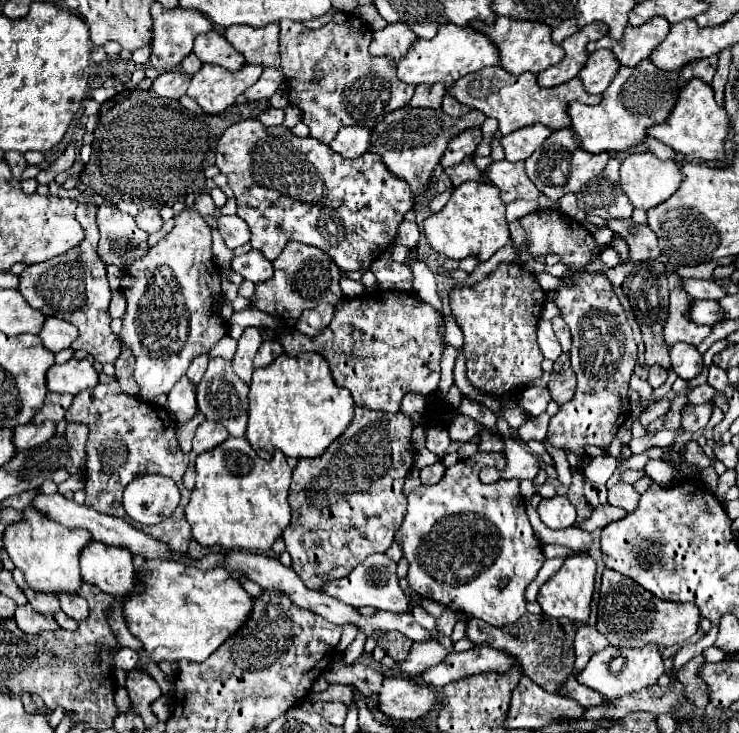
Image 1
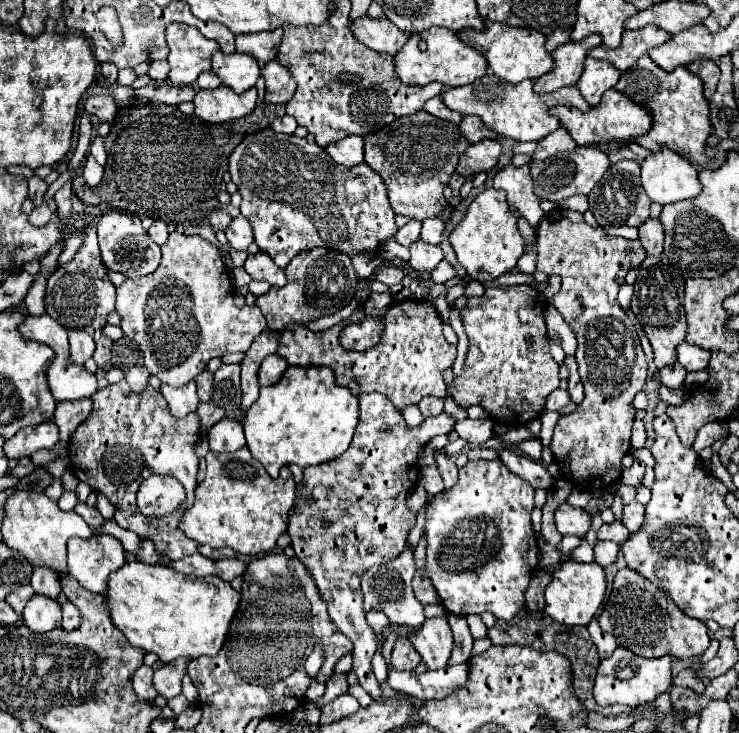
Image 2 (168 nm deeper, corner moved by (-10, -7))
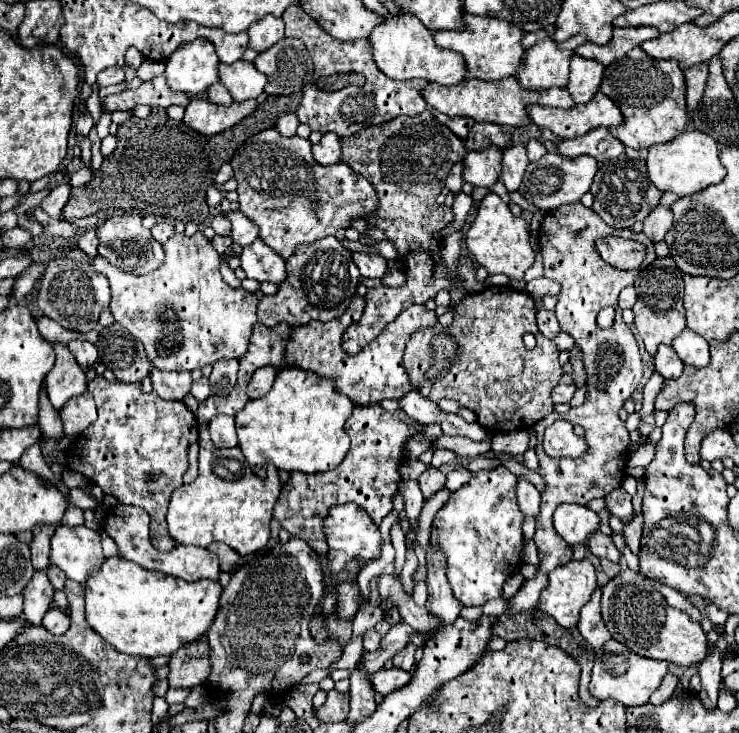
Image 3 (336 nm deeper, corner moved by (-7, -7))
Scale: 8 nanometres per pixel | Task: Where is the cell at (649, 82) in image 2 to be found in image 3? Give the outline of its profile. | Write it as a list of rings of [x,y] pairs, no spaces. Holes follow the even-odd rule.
[[[632,48],[622,60],[606,66],[600,92],[604,92],[608,98],[612,98],[616,102],[616,106],[622,110],[624,124],[612,126],[610,132],[628,148],[640,150],[640,148],[650,148],[652,144],[664,144],[664,142],[676,138],[678,134],[682,134],[690,122],[686,100],[684,100],[686,80],[684,80],[682,68],[674,60],[654,60],[642,48]]]

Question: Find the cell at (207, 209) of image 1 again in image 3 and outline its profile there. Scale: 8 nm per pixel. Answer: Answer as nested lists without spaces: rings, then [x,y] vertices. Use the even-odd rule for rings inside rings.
[[[218,214],[212,218],[212,228],[216,230],[216,234],[228,236],[230,234],[230,220],[224,214]]]

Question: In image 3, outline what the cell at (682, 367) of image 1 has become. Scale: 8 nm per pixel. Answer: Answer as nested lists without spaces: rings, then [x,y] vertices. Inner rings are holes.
[[[684,330],[674,342],[672,348],[676,350],[678,358],[682,360],[684,366],[694,366],[694,368],[704,368],[710,362],[710,352],[708,352],[708,342],[694,334],[692,330]]]

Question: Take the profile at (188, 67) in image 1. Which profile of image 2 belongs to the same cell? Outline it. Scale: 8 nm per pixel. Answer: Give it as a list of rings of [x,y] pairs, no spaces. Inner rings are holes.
[[[203,72],[203,76],[199,76],[199,80],[197,80],[197,86],[199,88],[213,90],[213,88],[219,88],[221,86],[221,80],[213,72]]]

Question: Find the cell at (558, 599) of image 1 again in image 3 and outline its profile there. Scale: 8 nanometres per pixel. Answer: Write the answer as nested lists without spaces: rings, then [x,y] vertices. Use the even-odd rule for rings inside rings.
[[[570,560],[568,564],[552,570],[552,576],[548,576],[548,586],[544,592],[540,592],[538,610],[552,616],[560,626],[572,628],[578,624],[578,614],[584,604],[588,604],[588,598],[592,598],[592,592],[598,588],[596,584],[596,570],[588,560]]]

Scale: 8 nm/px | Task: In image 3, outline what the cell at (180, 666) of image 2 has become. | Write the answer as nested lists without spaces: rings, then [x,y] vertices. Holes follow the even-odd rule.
[[[200,638],[188,646],[182,646],[170,658],[170,688],[190,688],[196,684],[204,684],[210,674],[208,660],[208,638]]]

